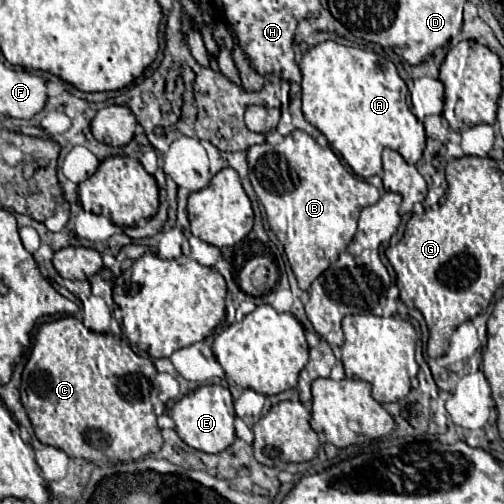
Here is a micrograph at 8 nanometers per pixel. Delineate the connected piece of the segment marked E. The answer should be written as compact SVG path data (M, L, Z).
M210 384L210 386L200 386L194 392L182 396L170 410L172 420L176 422L176 432L178 436L192 448L208 452L208 454L216 454L226 450L236 434L234 434L234 402L232 402L232 394L228 388L220 386L220 384Z

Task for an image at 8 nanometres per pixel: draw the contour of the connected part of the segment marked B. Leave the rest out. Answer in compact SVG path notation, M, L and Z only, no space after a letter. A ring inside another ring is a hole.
M292 130L276 146L268 142L250 146L248 166L254 192L266 208L272 232L284 246L298 286L308 290L354 238L360 210L374 204L380 192L350 174L330 148L322 148L302 130Z

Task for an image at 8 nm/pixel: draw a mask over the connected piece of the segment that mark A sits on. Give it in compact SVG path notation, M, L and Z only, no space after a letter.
M327 40L302 56L300 70L304 118L326 136L328 144L342 154L358 176L370 178L382 172L380 154L384 148L400 152L408 164L422 158L426 146L424 126L408 108L408 88L388 58Z

